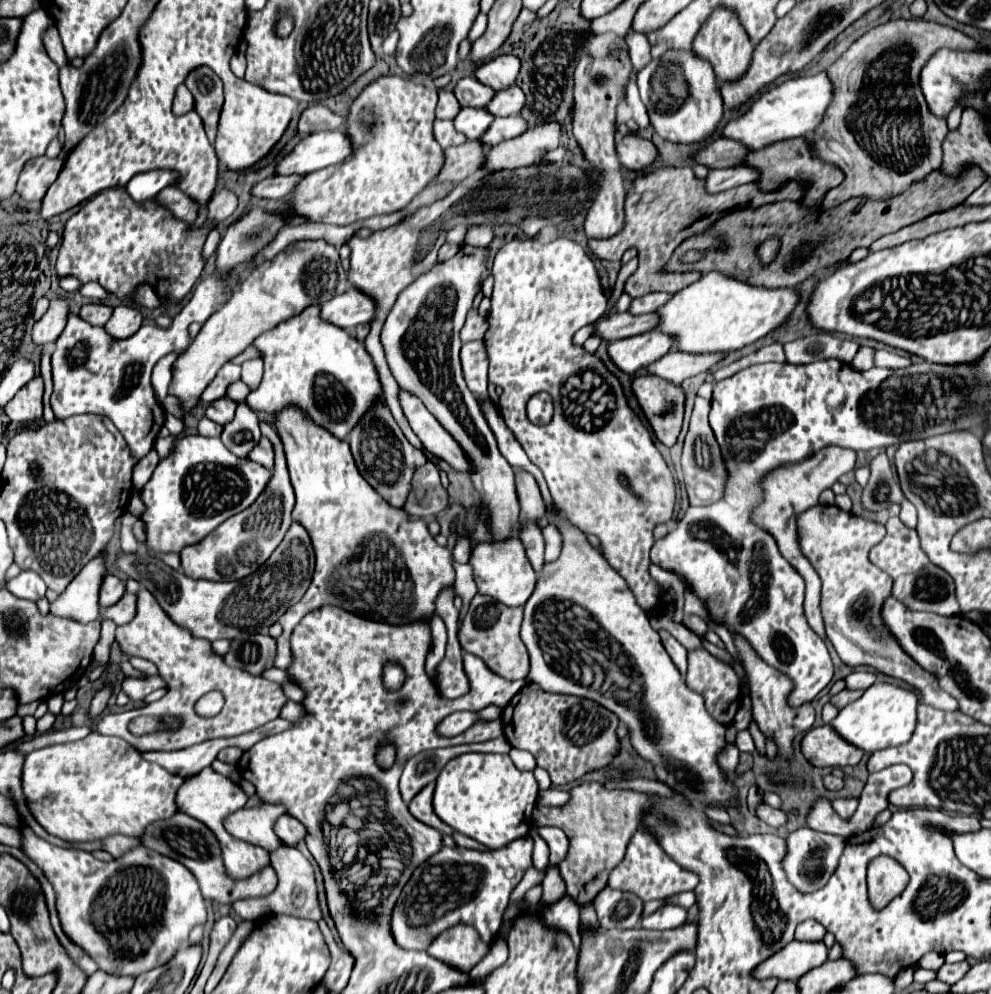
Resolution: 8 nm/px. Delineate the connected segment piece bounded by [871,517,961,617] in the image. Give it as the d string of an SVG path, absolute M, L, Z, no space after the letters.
M891 517L887 523L885 537L871 549L871 563L879 565L881 571L891 575L893 579L893 597L905 603L911 611L931 611L937 615L959 615L959 603L955 599L955 585L949 573L931 565L923 549L919 549L919 537L915 529L905 527L899 517Z

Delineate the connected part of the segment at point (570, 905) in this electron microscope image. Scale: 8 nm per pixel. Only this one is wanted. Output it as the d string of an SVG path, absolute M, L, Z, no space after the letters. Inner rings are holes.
M563 897L563 901L557 901L555 905L545 907L543 923L553 931L565 931L571 937L574 947L579 951L579 945L581 945L579 907L569 897Z

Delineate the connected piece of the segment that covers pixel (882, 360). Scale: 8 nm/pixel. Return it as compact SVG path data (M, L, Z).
M879 351L877 353L877 365L879 367L891 367L891 369L899 369L899 367L907 367L911 363L909 357L901 357L895 351Z

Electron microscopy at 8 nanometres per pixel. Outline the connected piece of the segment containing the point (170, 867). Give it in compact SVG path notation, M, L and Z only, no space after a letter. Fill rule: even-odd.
M23 827L21 849L55 889L63 933L87 951L105 973L137 977L169 963L187 943L189 931L207 919L195 875L179 861L151 853L145 845L105 863L87 851L49 845L29 827Z

